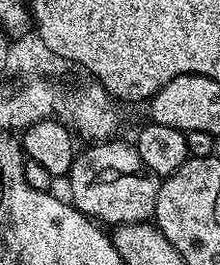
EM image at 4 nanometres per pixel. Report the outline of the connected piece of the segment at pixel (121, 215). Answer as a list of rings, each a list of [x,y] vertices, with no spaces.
[[[119,138],[92,143],[78,153],[69,173],[70,203],[85,216],[107,226],[142,224],[155,215],[160,177],[141,162],[138,147],[122,144]]]

